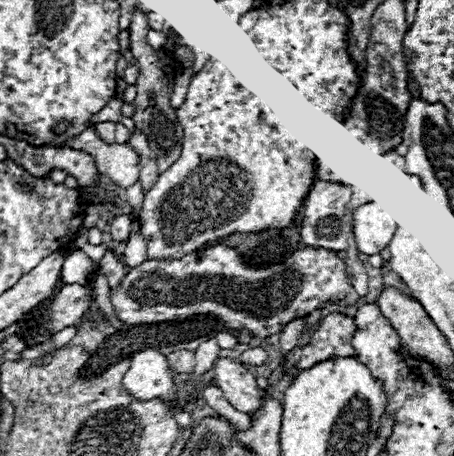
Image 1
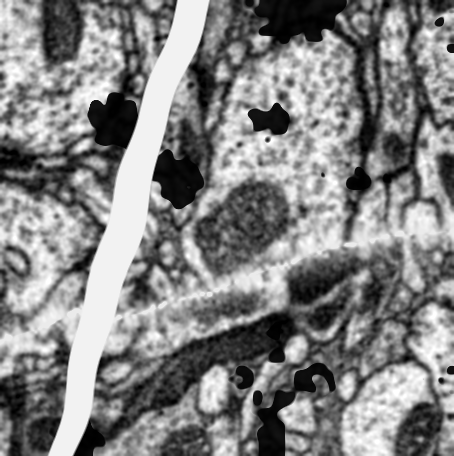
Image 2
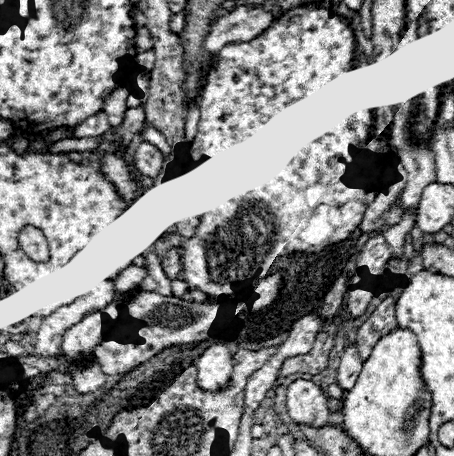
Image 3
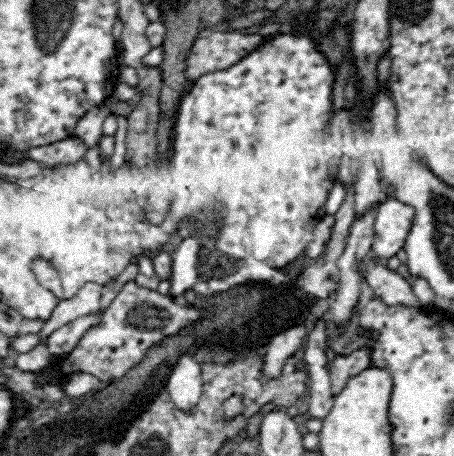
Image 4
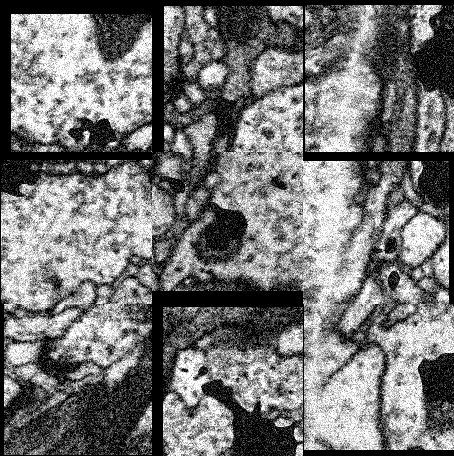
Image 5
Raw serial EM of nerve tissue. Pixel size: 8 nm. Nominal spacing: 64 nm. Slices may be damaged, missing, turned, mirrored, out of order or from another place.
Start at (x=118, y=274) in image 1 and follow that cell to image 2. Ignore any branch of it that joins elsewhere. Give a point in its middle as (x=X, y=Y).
(x=160, y=283)

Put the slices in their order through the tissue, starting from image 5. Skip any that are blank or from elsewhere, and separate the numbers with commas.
5, 4, 3, 2, 1

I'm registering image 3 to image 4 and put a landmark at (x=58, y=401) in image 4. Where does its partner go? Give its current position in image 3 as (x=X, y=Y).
(x=65, y=397)

